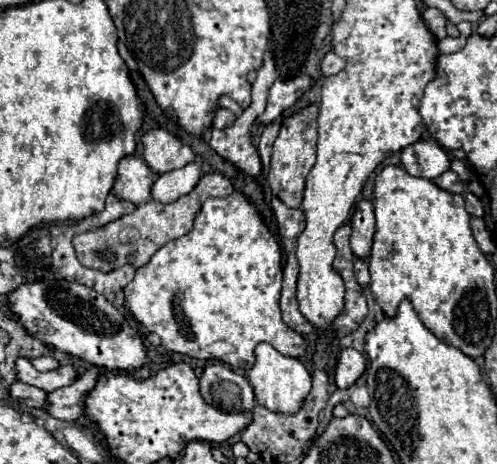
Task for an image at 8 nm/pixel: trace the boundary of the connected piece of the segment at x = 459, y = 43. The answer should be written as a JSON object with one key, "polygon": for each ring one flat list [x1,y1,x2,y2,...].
{"polygon":[[462,35,456,37,456,39,446,37,446,39,438,41,438,51,440,51,440,53,456,53,456,51,460,51,464,45,466,45,466,37,462,37]]}

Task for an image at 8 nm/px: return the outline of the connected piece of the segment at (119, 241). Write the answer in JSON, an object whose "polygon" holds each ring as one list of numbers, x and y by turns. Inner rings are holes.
{"polygon":[[210,173,204,175,200,179,200,183,196,185,196,189,192,189,192,193,180,197,174,203,160,203,160,201,148,201,144,205,138,205,134,213,124,215,100,229,94,231,86,231,80,233,72,239,72,245,76,249,78,261,84,267,102,271,102,273,110,273,114,269,120,269,124,265,134,265,136,269,144,267,150,257,164,247,168,241,178,239,182,235,186,235,192,229,192,221,196,217,196,213,200,211,202,201,206,201,208,197,228,197,232,193,232,183,222,175,222,173]]}

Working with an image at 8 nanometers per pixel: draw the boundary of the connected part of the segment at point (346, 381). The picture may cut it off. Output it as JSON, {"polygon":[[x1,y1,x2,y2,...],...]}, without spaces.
{"polygon":[[354,347,342,349,336,363,336,371,334,371,336,387,346,389,354,385,354,381,364,373,364,369,366,369,366,359,360,351,356,351]]}

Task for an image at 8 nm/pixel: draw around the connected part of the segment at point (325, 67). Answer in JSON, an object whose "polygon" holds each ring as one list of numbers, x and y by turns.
{"polygon":[[330,51,330,53,326,53,326,57,322,59,320,69,322,69,322,75,324,75,324,77,336,75,340,69,344,69,344,61,342,61,340,57,336,57,336,53]]}

